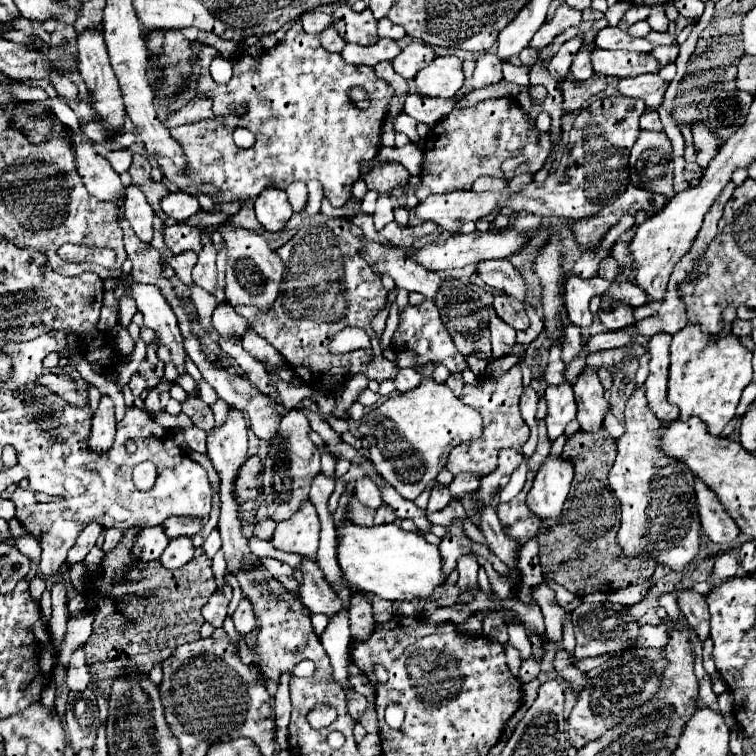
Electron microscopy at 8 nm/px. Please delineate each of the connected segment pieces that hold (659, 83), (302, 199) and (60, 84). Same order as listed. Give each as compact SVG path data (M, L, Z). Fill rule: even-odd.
M647 73L647 75L639 75L639 77L631 77L631 79L619 79L617 85L623 95L639 97L647 103L647 107L657 111L663 103L669 83L665 79L661 79L659 75Z
M293 183L287 189L287 197L289 197L289 203L295 211L305 209L305 205L307 205L307 187L303 183L299 183L299 185Z
M52 71L51 81L55 91L59 95L63 95L65 99L77 99L79 93L78 86L73 81L69 81L67 75L59 73L58 71Z

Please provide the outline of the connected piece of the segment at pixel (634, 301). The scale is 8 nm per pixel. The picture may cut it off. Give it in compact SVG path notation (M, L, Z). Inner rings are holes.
M611 283L611 289L605 293L613 299L621 299L623 303L627 305L633 305L633 307L641 307L641 305L647 305L649 299L645 297L645 291L639 289L639 285L631 285L631 283Z

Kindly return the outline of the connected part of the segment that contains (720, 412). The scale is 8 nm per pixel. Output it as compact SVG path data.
M687 325L673 335L671 369L669 369L669 401L681 409L681 421L699 417L711 435L721 435L723 427L733 419L743 389L751 383L751 357L735 335L705 335L697 325Z

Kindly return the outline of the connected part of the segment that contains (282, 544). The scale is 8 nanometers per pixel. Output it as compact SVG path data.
M307 501L293 517L281 521L273 533L271 543L275 549L287 553L317 553L319 517L313 503Z

